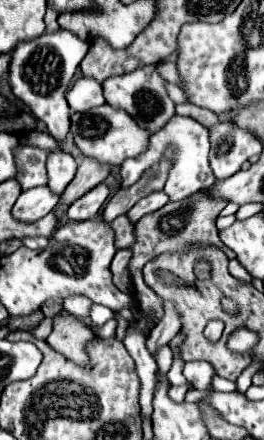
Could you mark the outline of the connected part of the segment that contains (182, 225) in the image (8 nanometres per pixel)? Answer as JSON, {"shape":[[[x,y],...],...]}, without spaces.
{"shape":[[[206,190],[202,192],[194,192],[190,194],[190,198],[184,198],[180,202],[168,202],[166,208],[170,212],[166,212],[166,208],[152,212],[150,216],[144,216],[142,220],[138,220],[136,224],[136,244],[132,246],[132,260],[130,260],[130,272],[132,272],[132,280],[134,280],[134,290],[136,290],[136,302],[152,312],[156,316],[156,320],[162,318],[162,300],[156,292],[152,292],[150,286],[144,284],[142,278],[142,268],[148,260],[152,260],[154,256],[162,254],[162,252],[178,252],[178,250],[186,250],[190,244],[216,244],[218,248],[222,248],[228,258],[234,258],[234,252],[230,248],[226,248],[218,236],[218,228],[214,224],[216,216],[222,212],[222,208],[226,206],[224,200],[210,200],[210,196],[206,196]]]}

